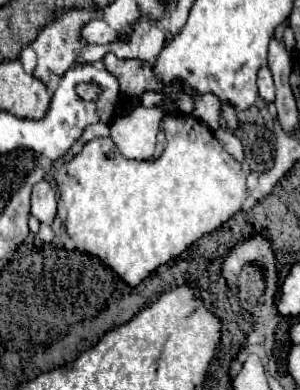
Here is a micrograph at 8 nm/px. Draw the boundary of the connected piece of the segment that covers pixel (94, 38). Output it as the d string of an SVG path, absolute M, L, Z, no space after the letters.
M92 19L88 21L82 31L80 31L80 39L86 41L86 43L100 43L100 45L106 45L110 43L112 39L118 39L118 37L124 37L128 35L128 27L124 31L114 31L110 29L102 19Z

